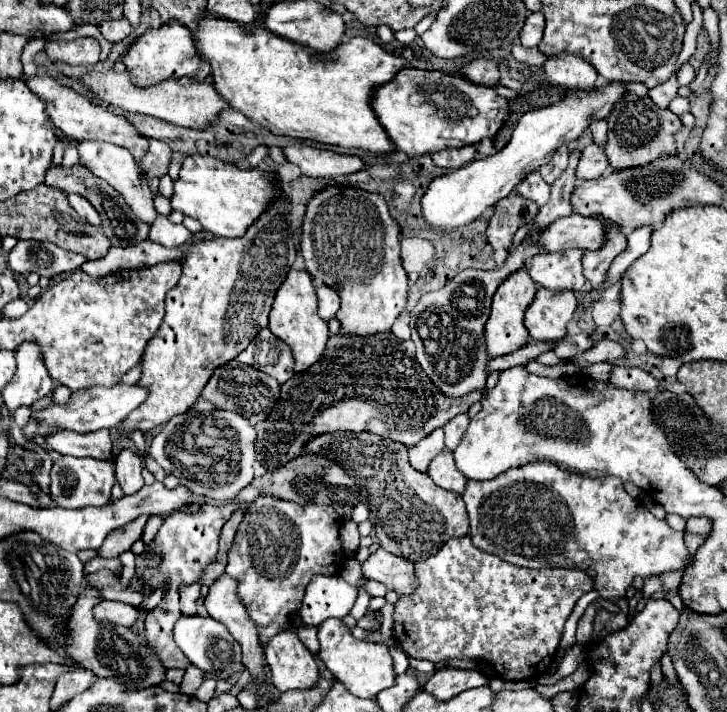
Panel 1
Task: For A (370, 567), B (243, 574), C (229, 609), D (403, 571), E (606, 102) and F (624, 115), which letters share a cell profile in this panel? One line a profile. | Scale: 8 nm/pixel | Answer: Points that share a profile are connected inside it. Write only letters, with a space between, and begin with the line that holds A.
A D
B
C
E
F

